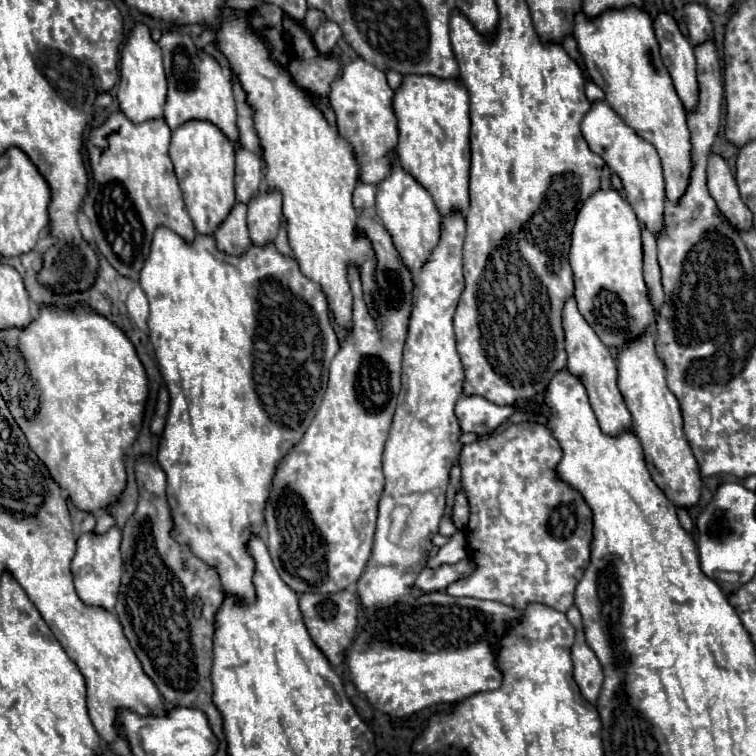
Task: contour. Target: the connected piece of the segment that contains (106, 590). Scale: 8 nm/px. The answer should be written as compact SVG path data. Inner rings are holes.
M112 526L102 536L94 536L92 532L88 532L78 538L76 556L72 560L72 576L74 576L76 592L84 604L100 606L104 610L114 610L114 604L118 600L118 590L120 590L120 576L122 576L120 540L122 534L116 526Z

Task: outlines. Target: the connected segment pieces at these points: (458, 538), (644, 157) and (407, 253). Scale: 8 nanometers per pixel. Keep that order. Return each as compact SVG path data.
M458 530L452 535L450 542L439 550L434 557L429 557L426 567L438 568L442 564L456 564L468 555L466 536L463 531Z
M594 102L588 116L582 124L582 134L590 146L590 150L604 158L604 162L614 170L624 186L626 200L630 202L632 210L638 216L638 222L652 234L660 236L664 228L664 204L666 204L666 192L664 192L664 176L662 176L662 164L658 158L658 152L652 144L636 136L632 128L628 128L618 114L606 104L606 102Z
M394 164L388 180L382 180L378 184L376 214L382 222L382 226L392 236L392 242L394 242L402 262L406 264L406 268L410 268L412 272L420 270L428 262L430 254L434 252L434 248L440 242L442 214L434 206L432 196L408 172L404 172L400 164Z

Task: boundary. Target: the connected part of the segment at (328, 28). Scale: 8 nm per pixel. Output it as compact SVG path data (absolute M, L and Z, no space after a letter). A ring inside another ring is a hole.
M324 22L324 24L318 28L318 32L314 34L316 50L318 50L322 56L330 56L340 36L342 36L342 32L340 32L340 26L338 26L338 24Z

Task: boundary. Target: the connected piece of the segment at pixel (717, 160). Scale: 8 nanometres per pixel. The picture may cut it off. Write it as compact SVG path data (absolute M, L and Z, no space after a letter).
M710 154L708 158L708 184L708 190L726 220L736 230L752 230L752 212L740 198L730 166L718 154Z

